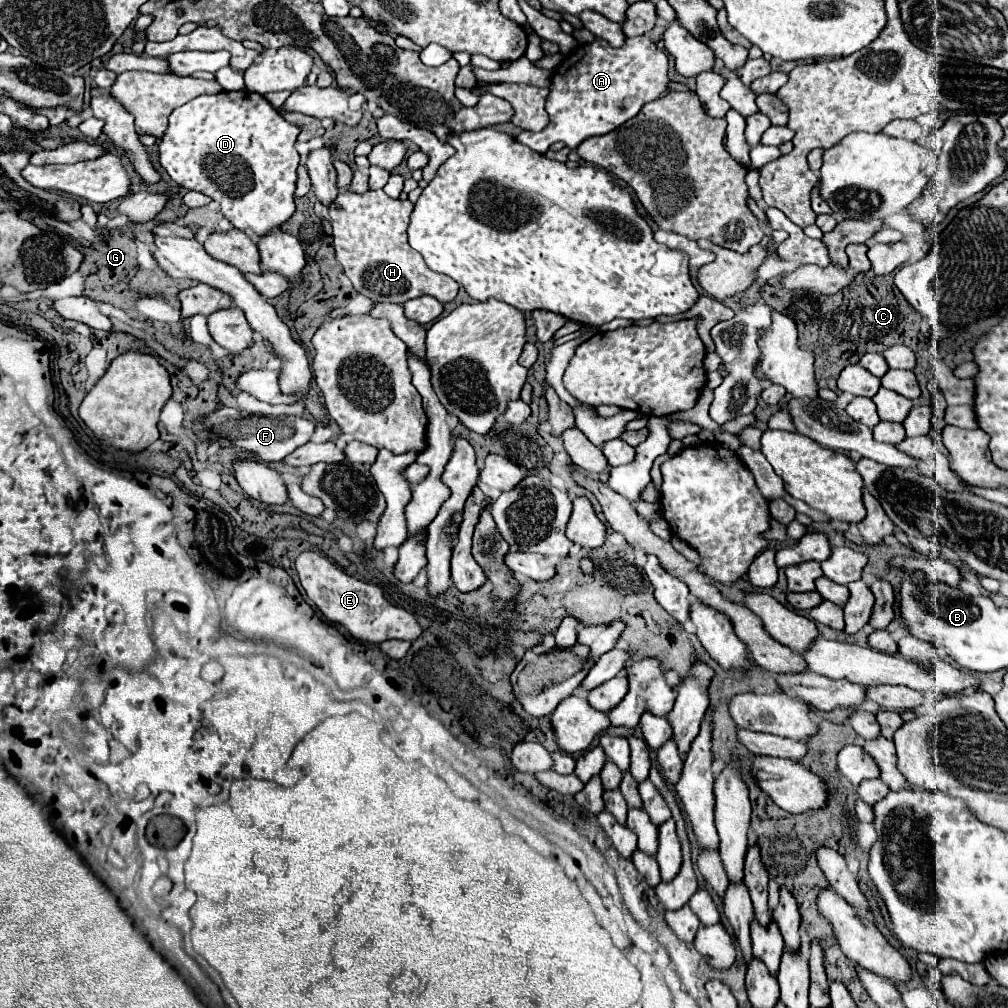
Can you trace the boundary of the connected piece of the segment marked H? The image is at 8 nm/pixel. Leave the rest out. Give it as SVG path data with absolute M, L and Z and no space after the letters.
M348 188L342 190L330 206L336 260L352 286L374 302L404 304L416 296L428 294L446 304L456 298L458 284L452 278L430 270L422 254L408 244L406 228L412 210L414 204L410 200L394 200L386 196L384 190L370 190L364 194L356 194Z

